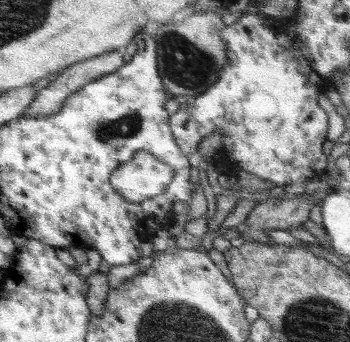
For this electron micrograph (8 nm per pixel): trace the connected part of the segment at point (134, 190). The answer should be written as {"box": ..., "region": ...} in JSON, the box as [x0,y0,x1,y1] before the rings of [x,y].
{"box":[110,152,173,203],"region":[[[139,152],[110,176],[111,185],[117,191],[116,199],[140,203],[162,193],[172,181],[173,174],[172,166],[158,163],[152,154],[143,157]]]}

